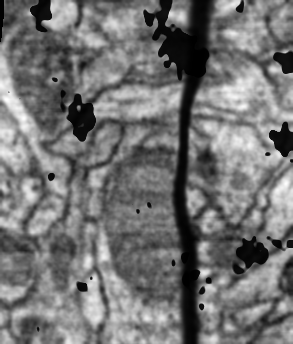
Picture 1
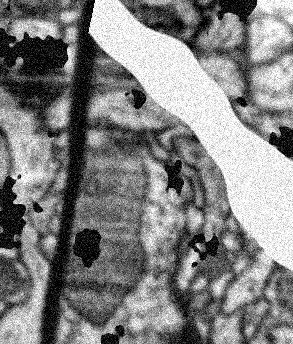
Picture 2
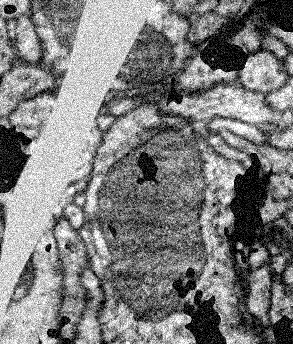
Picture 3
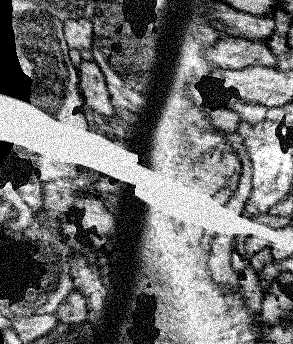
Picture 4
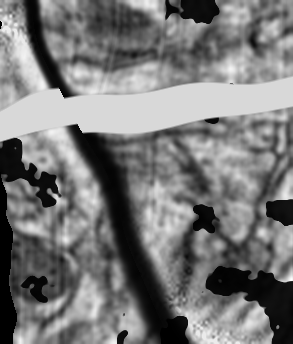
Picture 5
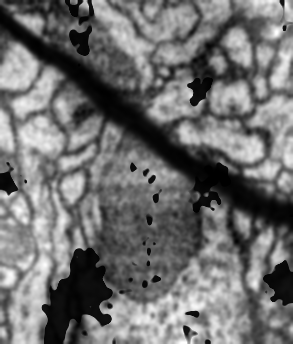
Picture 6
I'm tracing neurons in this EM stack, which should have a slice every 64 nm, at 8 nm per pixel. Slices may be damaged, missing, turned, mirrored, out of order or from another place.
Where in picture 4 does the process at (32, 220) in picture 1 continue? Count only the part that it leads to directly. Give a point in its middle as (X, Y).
(71, 308)

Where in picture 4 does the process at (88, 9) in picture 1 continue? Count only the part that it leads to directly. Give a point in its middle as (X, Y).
(94, 89)

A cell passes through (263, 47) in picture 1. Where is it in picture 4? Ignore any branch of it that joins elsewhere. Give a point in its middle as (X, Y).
(237, 53)

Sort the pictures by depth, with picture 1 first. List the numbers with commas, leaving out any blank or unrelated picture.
1, 5, 2, 3, 6, 4

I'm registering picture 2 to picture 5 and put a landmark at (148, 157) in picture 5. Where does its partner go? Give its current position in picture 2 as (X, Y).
(145, 149)

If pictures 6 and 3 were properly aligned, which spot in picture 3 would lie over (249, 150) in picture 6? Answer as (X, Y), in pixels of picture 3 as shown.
(284, 120)

